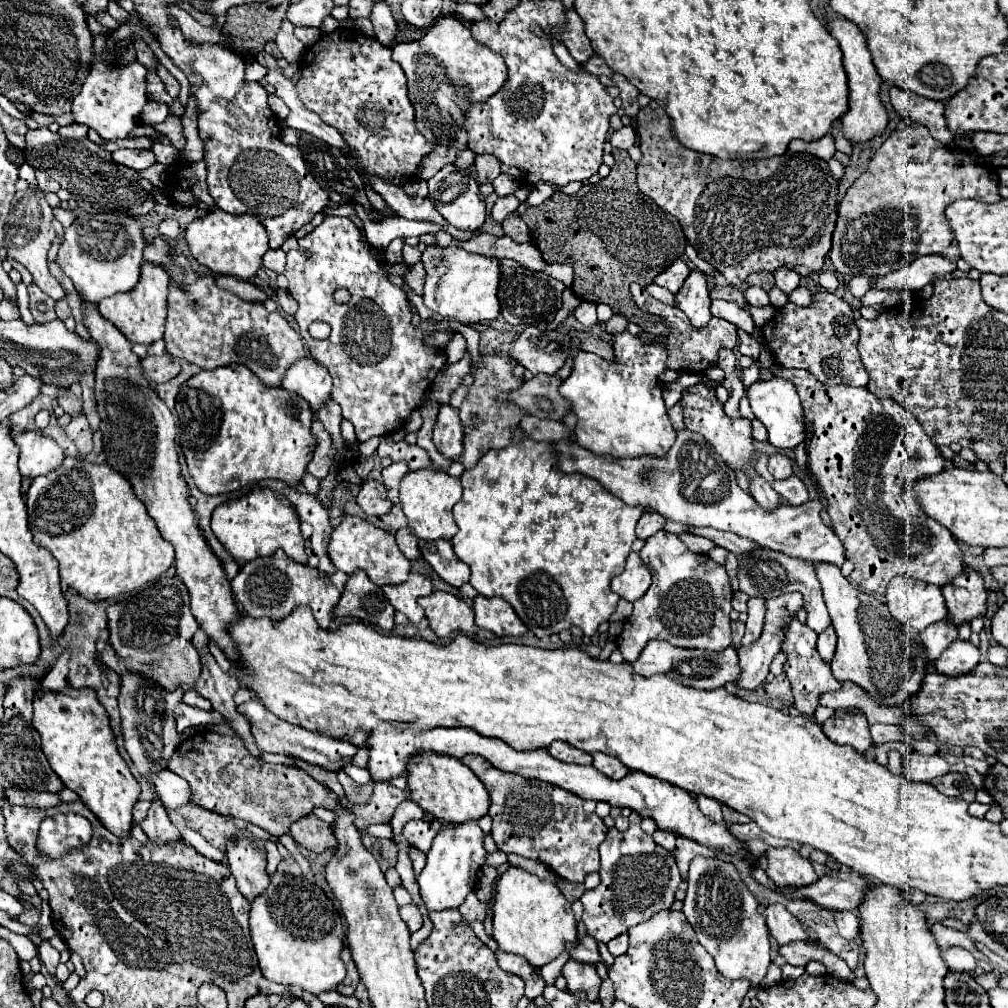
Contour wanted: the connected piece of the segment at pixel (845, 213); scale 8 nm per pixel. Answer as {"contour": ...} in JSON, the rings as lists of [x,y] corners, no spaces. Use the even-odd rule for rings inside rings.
{"contour":[[[920,123],[896,129],[840,201],[830,249],[836,271],[842,275],[886,275],[922,255],[944,253],[952,243],[944,207],[956,199],[980,199],[984,203],[1000,199],[998,175],[990,163],[980,163],[966,151],[948,149],[932,139]]]}

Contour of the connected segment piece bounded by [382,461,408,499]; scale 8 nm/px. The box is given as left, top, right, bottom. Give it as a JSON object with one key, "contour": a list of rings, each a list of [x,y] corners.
{"contour":[[[398,461],[398,463],[392,463],[390,467],[386,467],[382,471],[382,477],[384,477],[384,485],[386,485],[386,491],[388,491],[388,499],[398,499],[398,483],[400,479],[408,473],[408,465],[404,461]]]}

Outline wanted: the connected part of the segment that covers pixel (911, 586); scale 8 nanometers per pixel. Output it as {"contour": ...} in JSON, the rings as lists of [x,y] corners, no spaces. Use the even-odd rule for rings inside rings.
{"contour":[[[906,575],[894,577],[888,583],[886,605],[900,623],[916,631],[924,631],[928,625],[938,623],[948,615],[942,589],[938,585]]]}

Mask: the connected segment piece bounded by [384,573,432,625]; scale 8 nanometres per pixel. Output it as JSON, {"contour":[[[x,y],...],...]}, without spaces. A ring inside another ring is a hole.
{"contour":[[[410,573],[406,583],[402,583],[402,585],[386,585],[384,593],[386,593],[388,601],[394,605],[396,611],[404,613],[410,619],[410,623],[420,625],[420,621],[424,619],[424,609],[418,605],[418,599],[430,595],[432,585],[424,575]]]}

